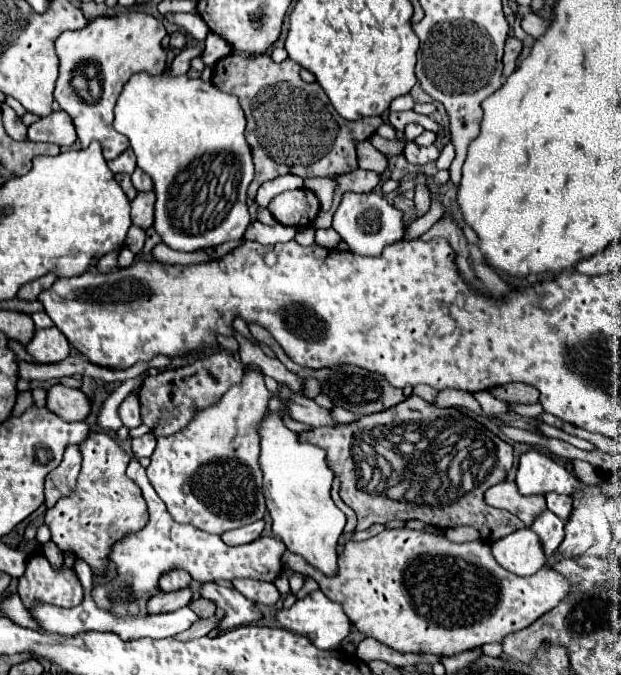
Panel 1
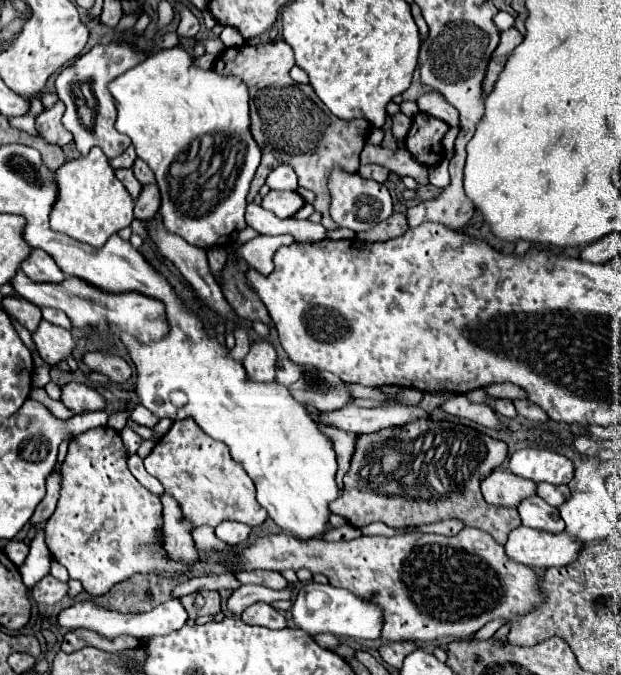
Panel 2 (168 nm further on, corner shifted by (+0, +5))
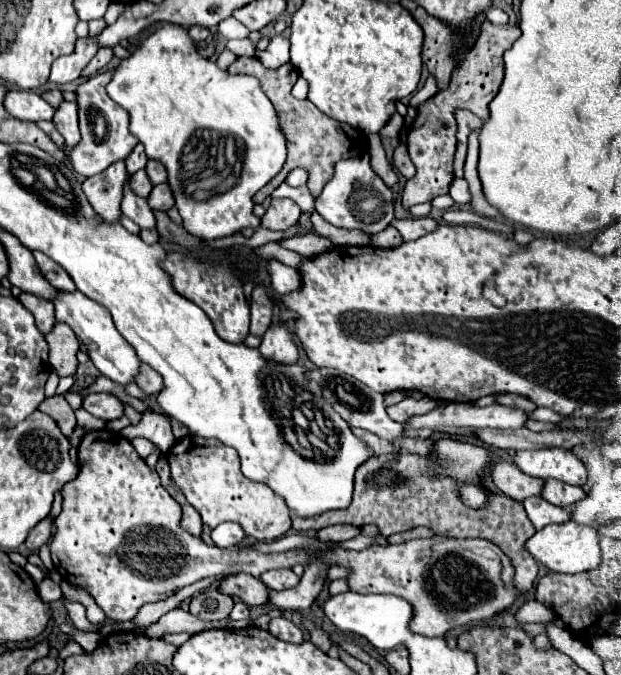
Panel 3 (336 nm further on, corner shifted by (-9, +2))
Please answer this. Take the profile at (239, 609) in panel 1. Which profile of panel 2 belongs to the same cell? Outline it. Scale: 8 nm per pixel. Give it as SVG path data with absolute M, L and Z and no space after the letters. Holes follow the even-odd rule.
M254 603L250 609L242 613L242 621L246 625L262 625L268 629L286 629L284 615L266 603Z

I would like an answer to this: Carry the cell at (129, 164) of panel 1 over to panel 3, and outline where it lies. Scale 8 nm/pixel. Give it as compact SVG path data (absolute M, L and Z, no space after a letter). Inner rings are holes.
M137 144L137 146L135 146L135 150L125 158L127 174L135 174L137 170L145 168L145 164L147 164L147 156L145 156L145 152L143 152L143 146L141 146L141 144Z

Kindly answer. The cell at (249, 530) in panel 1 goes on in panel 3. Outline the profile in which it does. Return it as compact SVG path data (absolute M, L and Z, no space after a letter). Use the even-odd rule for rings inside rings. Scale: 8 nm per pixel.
M223 522L217 528L213 528L213 532L211 532L211 538L213 538L215 546L219 546L219 548L241 546L245 536L247 536L245 530L235 522Z

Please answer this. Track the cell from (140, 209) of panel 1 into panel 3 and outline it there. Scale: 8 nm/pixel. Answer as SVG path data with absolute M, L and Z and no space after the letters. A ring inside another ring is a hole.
M165 182L153 186L153 190L151 190L151 194L149 194L147 200L149 200L149 206L153 210L163 210L163 212L167 212L169 208L173 208L173 204L175 204L173 194L169 190L169 184L165 184Z

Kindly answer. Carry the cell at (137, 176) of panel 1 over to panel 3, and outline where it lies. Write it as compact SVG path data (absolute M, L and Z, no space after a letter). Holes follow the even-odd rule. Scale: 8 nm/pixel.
M149 160L149 162L147 162L147 166L145 166L145 172L147 172L147 176L149 176L151 184L161 184L161 182L165 182L165 180L167 180L165 166L163 166L161 162L157 162L157 160Z

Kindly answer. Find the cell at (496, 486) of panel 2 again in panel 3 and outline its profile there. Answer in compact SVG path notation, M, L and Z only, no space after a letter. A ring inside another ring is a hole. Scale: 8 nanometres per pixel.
M497 462L491 466L491 478L495 486L511 500L523 502L525 498L539 496L543 490L543 480L531 478L523 472L513 462Z

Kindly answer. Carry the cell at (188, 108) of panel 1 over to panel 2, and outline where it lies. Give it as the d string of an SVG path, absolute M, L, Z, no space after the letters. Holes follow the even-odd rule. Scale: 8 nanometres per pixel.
M182 47L164 49L148 55L142 63L128 69L108 83L118 111L116 129L126 133L142 161L150 165L162 193L162 221L166 229L180 235L190 245L214 247L234 243L238 231L246 227L246 195L250 181L260 165L262 151L250 133L250 95L242 79L200 69L194 57Z

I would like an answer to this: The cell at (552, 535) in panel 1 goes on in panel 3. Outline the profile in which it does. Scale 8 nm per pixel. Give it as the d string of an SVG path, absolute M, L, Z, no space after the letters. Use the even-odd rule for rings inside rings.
M541 496L527 498L523 502L523 506L525 506L525 512L527 512L529 520L533 522L533 526L537 530L541 530L547 524L563 524L563 522L571 520L571 516L569 516L569 512L565 508L551 504Z

